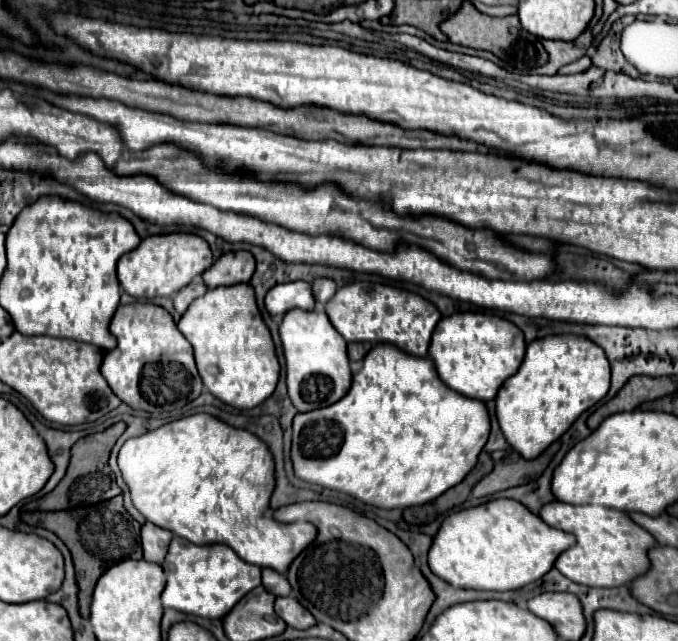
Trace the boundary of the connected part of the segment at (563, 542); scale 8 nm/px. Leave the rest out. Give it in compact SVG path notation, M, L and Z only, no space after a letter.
M494 499L446 517L430 547L428 563L438 577L454 587L512 591L546 575L556 557L574 543L574 535L546 525L520 501Z

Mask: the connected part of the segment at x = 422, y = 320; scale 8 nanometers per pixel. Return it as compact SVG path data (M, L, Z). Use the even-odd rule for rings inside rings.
M358 281L340 287L326 303L326 315L346 341L392 343L402 351L418 357L428 355L432 331L440 321L440 311L436 309L436 305L422 299L420 295L410 293L406 289L396 289L392 285L368 281Z

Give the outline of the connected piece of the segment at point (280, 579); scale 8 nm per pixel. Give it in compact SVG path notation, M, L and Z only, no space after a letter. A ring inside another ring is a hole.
M264 569L262 571L262 585L274 593L274 595L288 595L292 589L290 589L290 583L286 581L284 575L280 575L278 571L274 569Z

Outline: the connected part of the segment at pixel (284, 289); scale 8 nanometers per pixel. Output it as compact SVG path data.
M292 281L286 285L276 285L274 289L270 289L270 293L266 295L264 301L266 301L266 309L270 311L272 317L280 317L294 307L312 311L316 305L312 287L306 281Z

